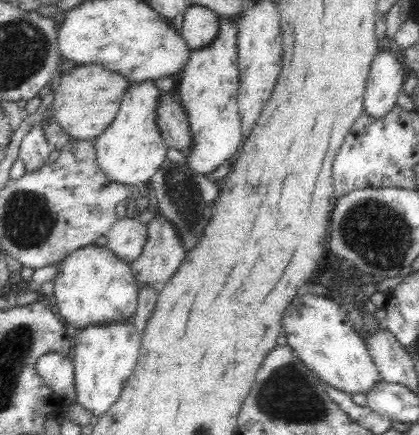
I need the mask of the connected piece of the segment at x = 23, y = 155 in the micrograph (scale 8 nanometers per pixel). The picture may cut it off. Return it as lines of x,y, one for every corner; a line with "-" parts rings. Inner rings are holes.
40,123
31,127
29,133
25,135
18,158
23,160
27,172
35,172
48,165
51,151
53,149
49,146
44,128

